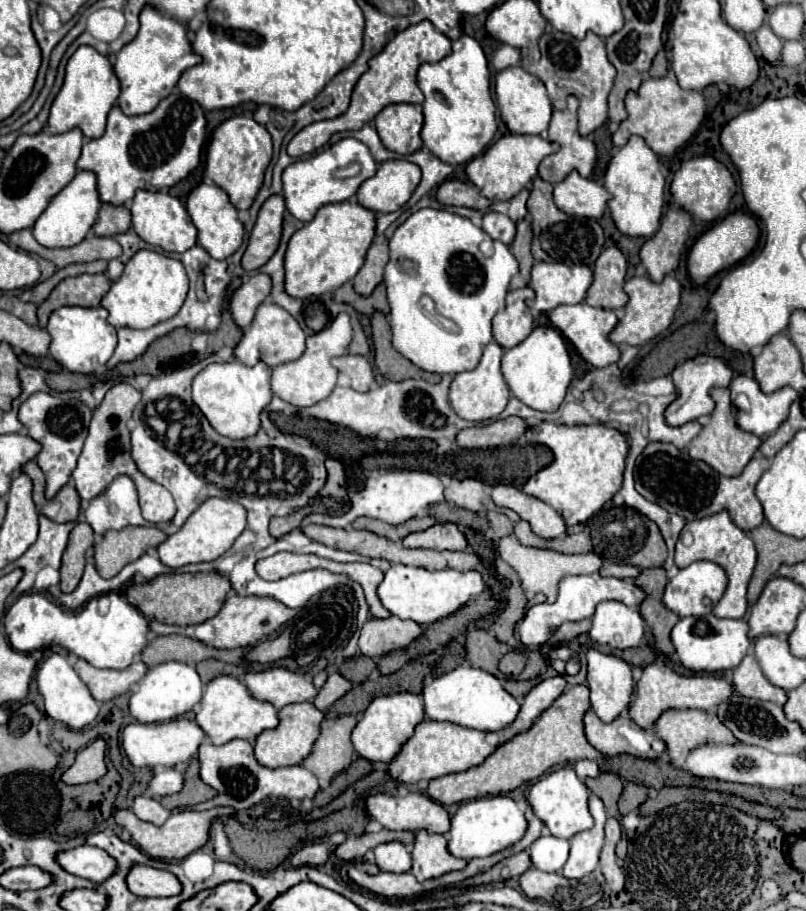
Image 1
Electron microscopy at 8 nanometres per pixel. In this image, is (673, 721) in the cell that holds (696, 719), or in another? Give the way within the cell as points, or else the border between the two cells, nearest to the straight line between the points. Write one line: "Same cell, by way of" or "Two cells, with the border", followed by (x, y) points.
Same cell, by way of (685, 716)

